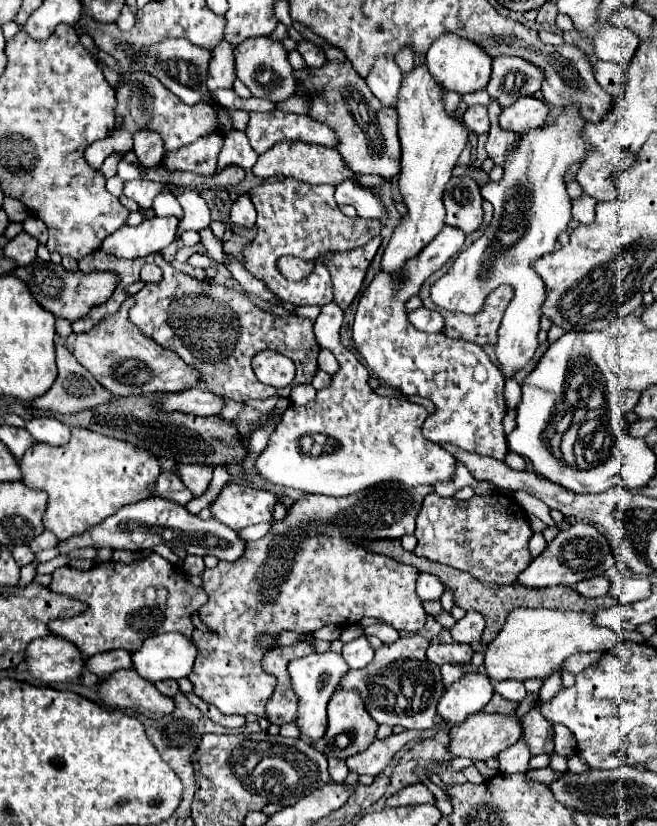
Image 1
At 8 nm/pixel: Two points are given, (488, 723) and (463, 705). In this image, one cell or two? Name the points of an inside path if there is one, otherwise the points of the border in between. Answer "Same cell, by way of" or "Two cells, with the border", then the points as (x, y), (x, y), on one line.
Two cells, with the border (450, 728), (459, 727), (459, 724), (465, 722), (465, 720), (467, 720), (467, 718), (471, 716), (471, 714), (476, 714), (484, 711)

